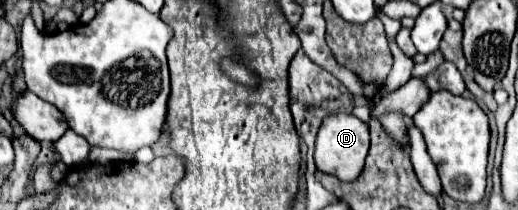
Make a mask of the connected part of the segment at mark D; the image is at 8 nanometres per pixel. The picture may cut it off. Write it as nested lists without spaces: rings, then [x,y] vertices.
[[[333,113],[333,115],[325,117],[325,121],[321,123],[321,129],[317,133],[317,141],[315,141],[315,163],[317,163],[319,171],[335,175],[341,181],[353,181],[365,165],[367,151],[369,151],[367,123],[363,123],[355,115],[347,115],[347,113]]]

